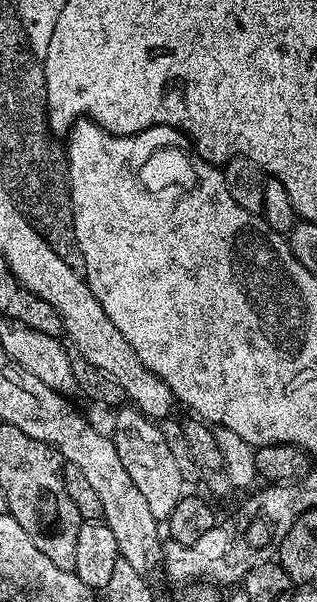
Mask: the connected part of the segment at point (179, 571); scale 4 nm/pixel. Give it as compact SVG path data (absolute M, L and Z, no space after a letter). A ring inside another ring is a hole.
M233 520L218 521L195 545L173 548L170 553L168 551L163 558L163 571L181 583L202 580L219 586L233 586L244 581L247 572L255 568L255 565L270 561L280 546L281 542L273 542L269 550L261 550L261 554L257 554L257 546L249 546L249 531L239 529L238 521L237 524Z

